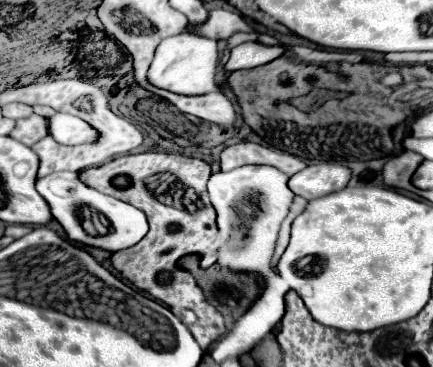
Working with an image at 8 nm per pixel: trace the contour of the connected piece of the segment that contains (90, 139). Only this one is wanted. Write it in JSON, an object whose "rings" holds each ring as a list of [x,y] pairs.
{"rings":[[[56,113],[48,119],[48,131],[50,135],[62,143],[62,145],[82,145],[82,143],[96,143],[98,131],[84,123],[82,119],[76,119],[68,113]]]}

